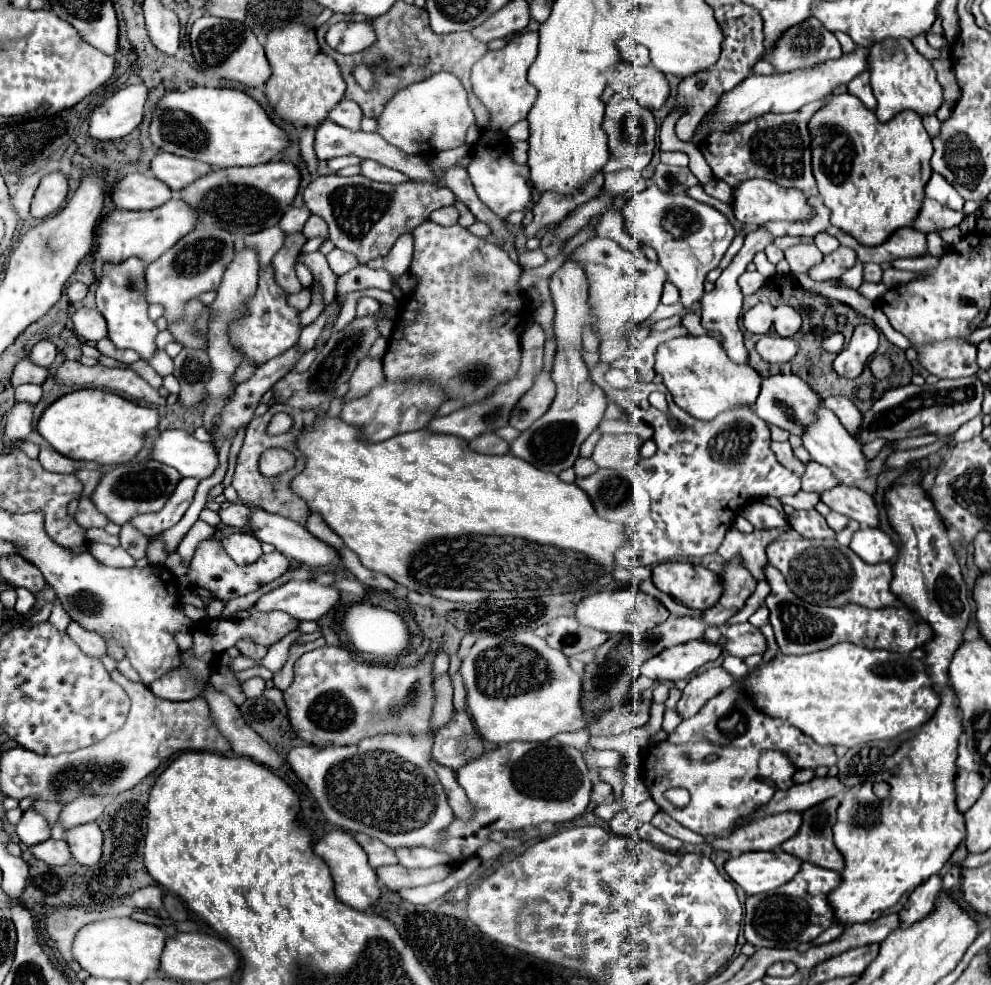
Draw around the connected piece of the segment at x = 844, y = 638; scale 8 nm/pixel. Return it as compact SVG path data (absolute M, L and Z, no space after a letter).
M764 566L766 580L770 584L770 594L766 596L766 606L770 610L770 624L776 634L776 644L782 654L810 654L824 648L830 648L838 642L852 642L864 648L880 648L888 652L908 654L914 648L920 648L932 638L932 630L928 624L918 622L914 614L906 608L880 608L868 610L862 606L842 606L842 608L820 608L806 604L796 598L786 586L784 576L774 566Z

